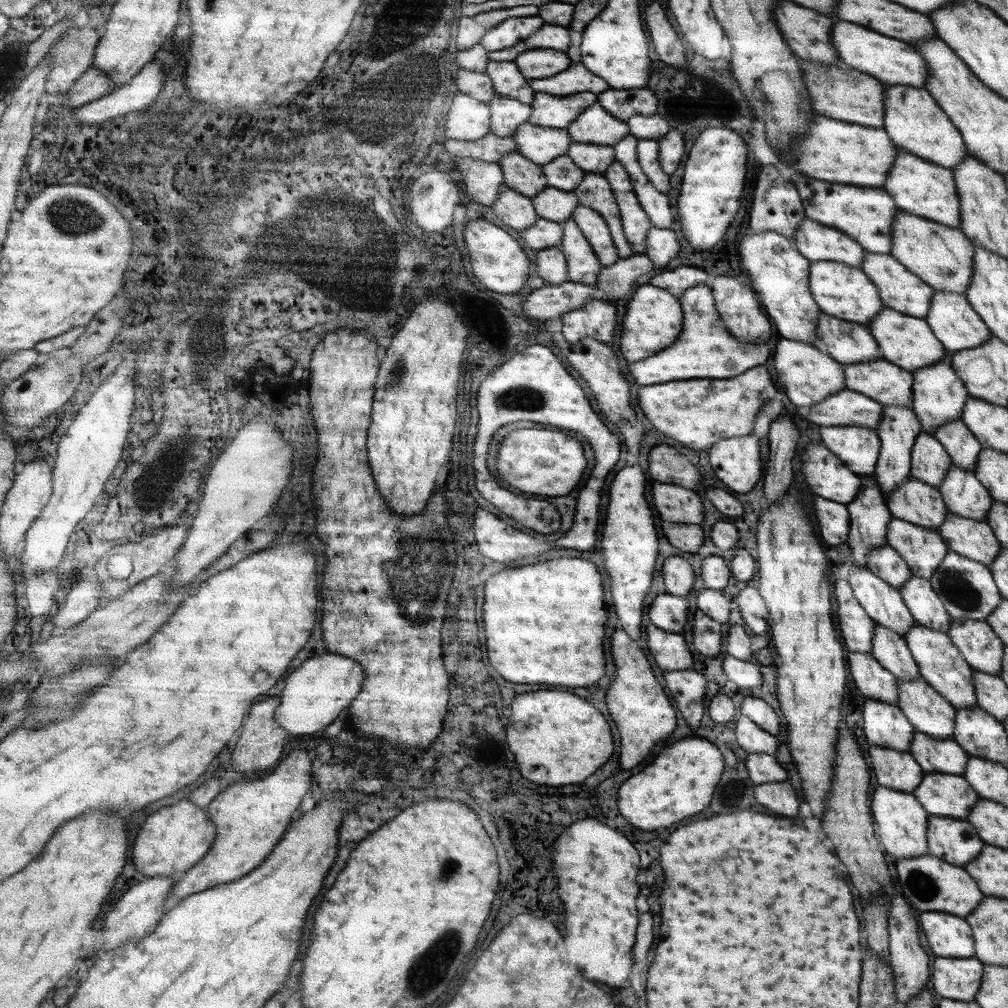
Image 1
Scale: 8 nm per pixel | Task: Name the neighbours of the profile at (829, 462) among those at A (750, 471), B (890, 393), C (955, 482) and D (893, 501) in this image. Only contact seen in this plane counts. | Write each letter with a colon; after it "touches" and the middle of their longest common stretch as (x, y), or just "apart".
A: apart
B: apart
C: apart
D: apart

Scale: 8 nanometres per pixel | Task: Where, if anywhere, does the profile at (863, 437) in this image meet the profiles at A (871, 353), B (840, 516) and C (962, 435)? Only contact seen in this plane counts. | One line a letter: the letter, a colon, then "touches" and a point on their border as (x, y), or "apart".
A: apart
B: apart
C: apart

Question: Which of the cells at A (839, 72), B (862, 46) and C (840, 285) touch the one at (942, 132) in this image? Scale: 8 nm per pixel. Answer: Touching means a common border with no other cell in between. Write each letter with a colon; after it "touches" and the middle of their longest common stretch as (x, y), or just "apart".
A: touches (884, 106)
B: touches (903, 85)
C: apart

